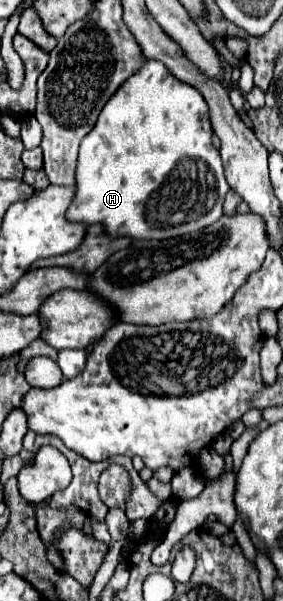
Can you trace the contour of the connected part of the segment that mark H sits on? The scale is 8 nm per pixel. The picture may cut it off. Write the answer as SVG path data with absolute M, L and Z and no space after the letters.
M148 60L134 74L134 78L128 78L118 88L118 92L104 106L96 126L90 130L90 134L86 134L86 138L82 138L80 152L78 152L78 166L76 166L76 196L74 196L74 202L70 204L70 208L66 210L66 218L70 218L72 222L88 224L88 226L90 224L102 224L110 238L126 236L130 240L166 240L166 238L176 238L176 236L198 232L198 230L206 228L208 224L216 222L222 216L222 204L224 204L224 196L226 196L228 190L230 190L230 186L228 186L224 172L222 172L220 154L212 146L212 126L210 126L208 106L206 106L204 98L200 96L198 90L194 90L192 86L182 84L178 78L174 78L162 62Z

